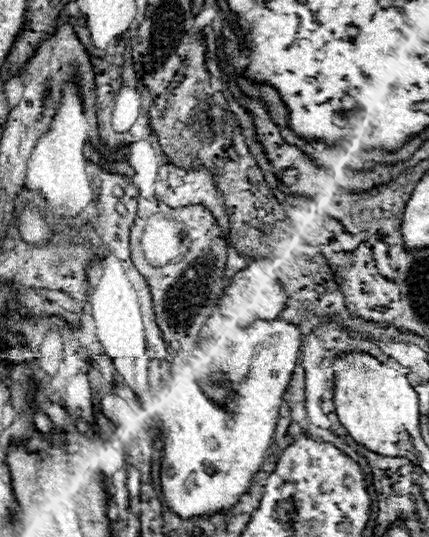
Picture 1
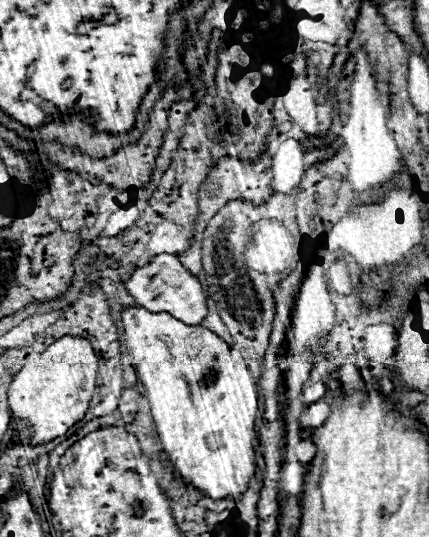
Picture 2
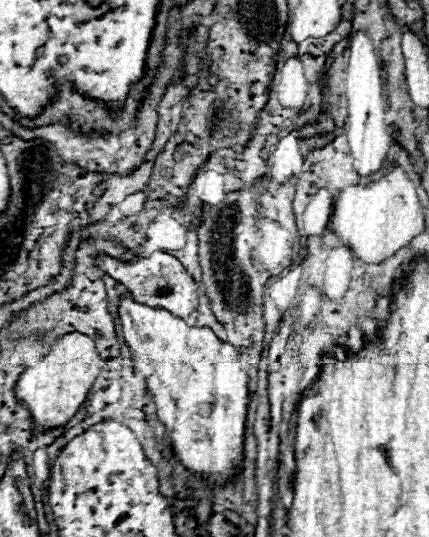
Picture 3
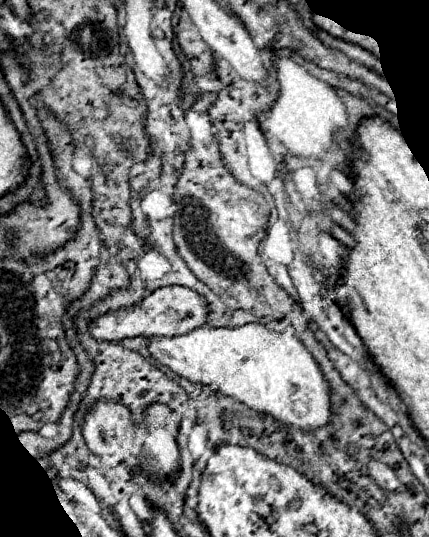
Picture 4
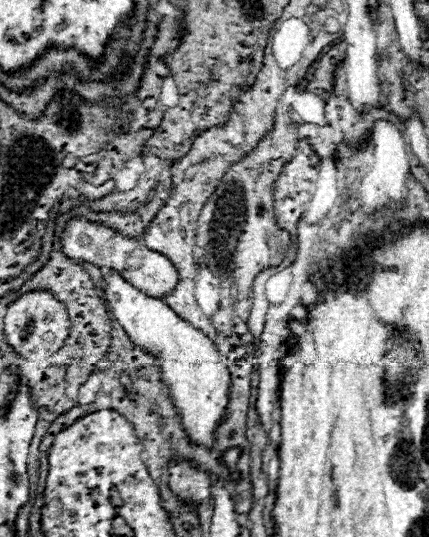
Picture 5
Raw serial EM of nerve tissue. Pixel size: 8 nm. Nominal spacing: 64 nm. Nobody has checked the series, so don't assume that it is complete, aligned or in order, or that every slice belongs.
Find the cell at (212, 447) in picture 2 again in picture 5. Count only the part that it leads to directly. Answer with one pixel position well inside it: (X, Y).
(199, 383)

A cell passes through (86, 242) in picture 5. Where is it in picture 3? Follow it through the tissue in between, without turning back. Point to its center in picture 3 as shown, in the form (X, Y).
(160, 281)

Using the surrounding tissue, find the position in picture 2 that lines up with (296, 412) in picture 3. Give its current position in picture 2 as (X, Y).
(296, 412)

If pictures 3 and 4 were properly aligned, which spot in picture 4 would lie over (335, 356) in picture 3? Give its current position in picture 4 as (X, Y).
(363, 265)

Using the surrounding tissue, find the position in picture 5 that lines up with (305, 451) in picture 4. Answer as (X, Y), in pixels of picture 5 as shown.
(176, 469)

